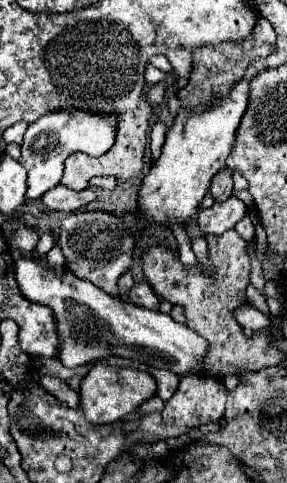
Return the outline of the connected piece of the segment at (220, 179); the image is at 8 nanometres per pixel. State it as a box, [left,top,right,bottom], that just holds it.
[211,168,233,202]

